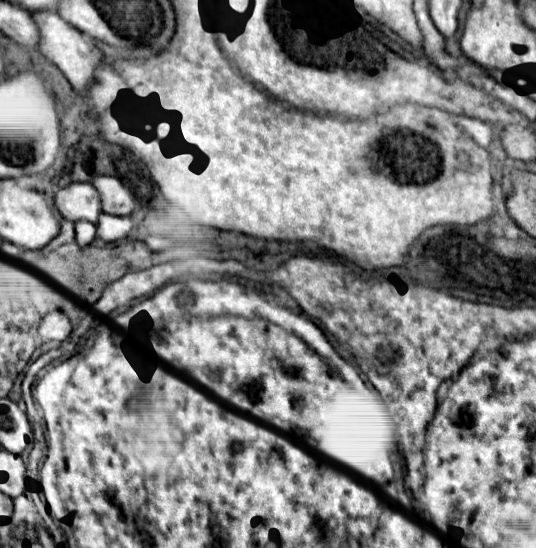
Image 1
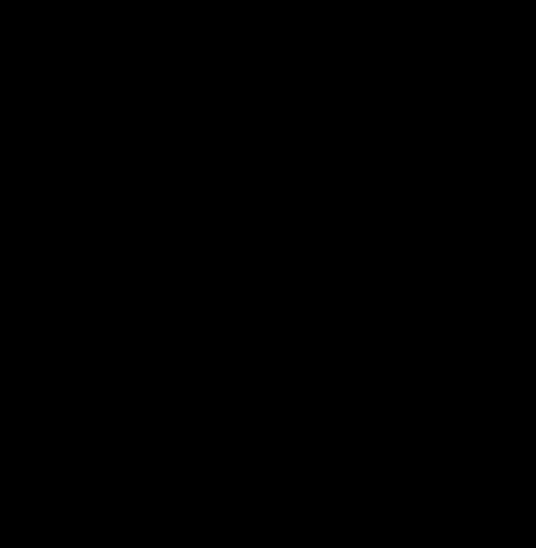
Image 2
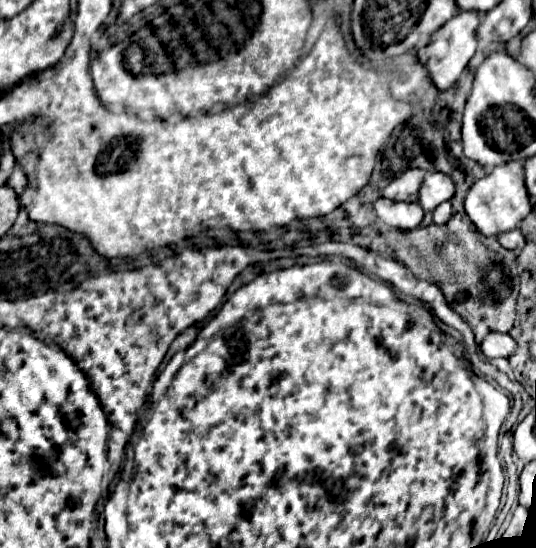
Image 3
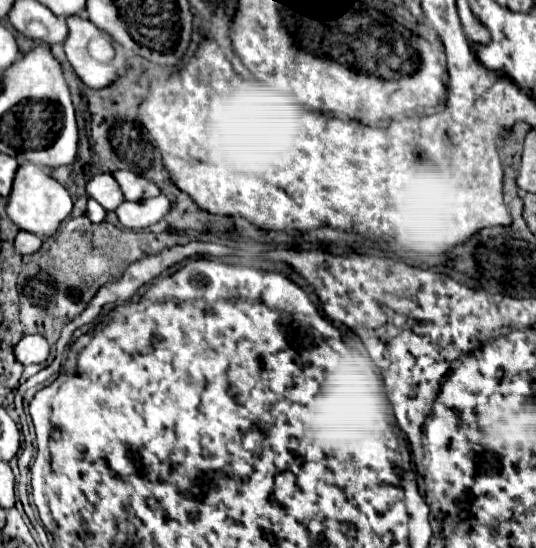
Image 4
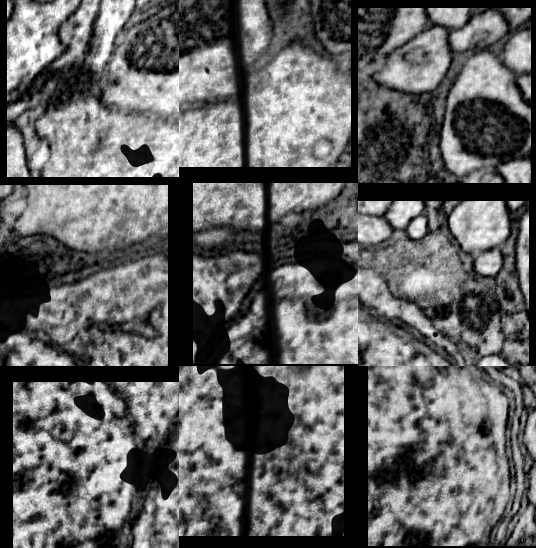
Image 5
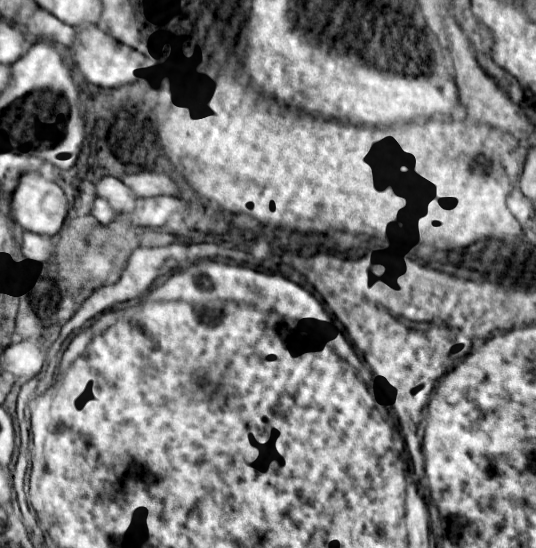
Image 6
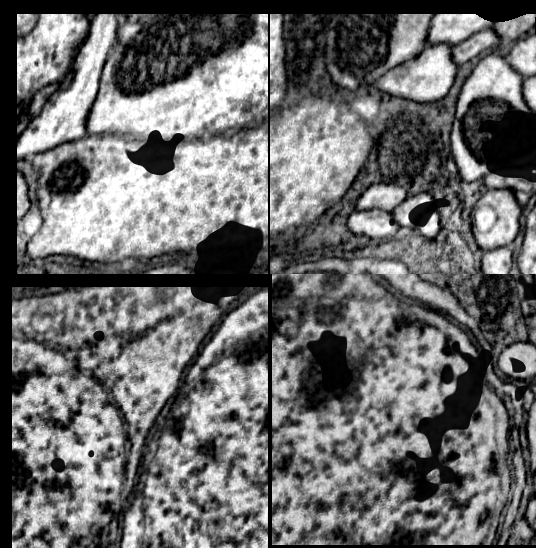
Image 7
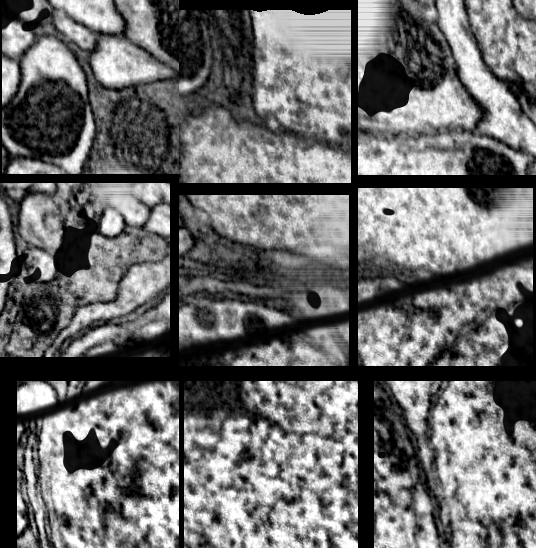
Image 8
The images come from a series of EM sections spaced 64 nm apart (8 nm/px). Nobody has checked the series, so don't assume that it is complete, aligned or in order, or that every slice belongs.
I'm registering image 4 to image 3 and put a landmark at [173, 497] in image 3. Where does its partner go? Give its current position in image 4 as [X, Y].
[362, 497]

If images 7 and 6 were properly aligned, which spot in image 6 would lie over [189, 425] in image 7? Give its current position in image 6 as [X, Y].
[358, 413]

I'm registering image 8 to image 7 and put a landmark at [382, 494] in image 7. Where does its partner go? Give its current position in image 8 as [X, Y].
[166, 495]

